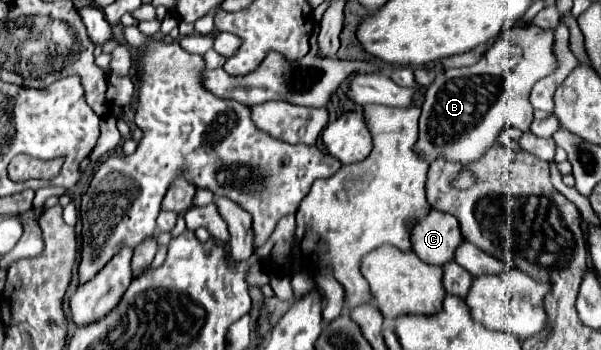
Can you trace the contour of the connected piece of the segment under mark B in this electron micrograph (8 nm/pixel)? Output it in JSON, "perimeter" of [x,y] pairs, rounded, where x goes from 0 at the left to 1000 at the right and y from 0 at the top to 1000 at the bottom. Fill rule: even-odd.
{"perimeter":[[[884,69],[880,80],[850,74],[830,109],[834,126],[830,120],[820,126],[794,183],[777,194],[737,200],[707,257],[700,297],[700,337],[697,337],[697,400],[691,411],[691,434],[707,463],[717,469],[727,451],[744,451],[744,463],[767,469],[767,480],[777,486],[784,463],[794,463],[807,440],[807,429],[814,429],[830,406],[830,389],[844,360],[854,354],[867,377],[880,371],[887,349],[887,303],[880,291],[880,263],[894,229],[917,211],[923,194],[923,160],[917,149],[920,91],[903,86],[890,69]]]}

